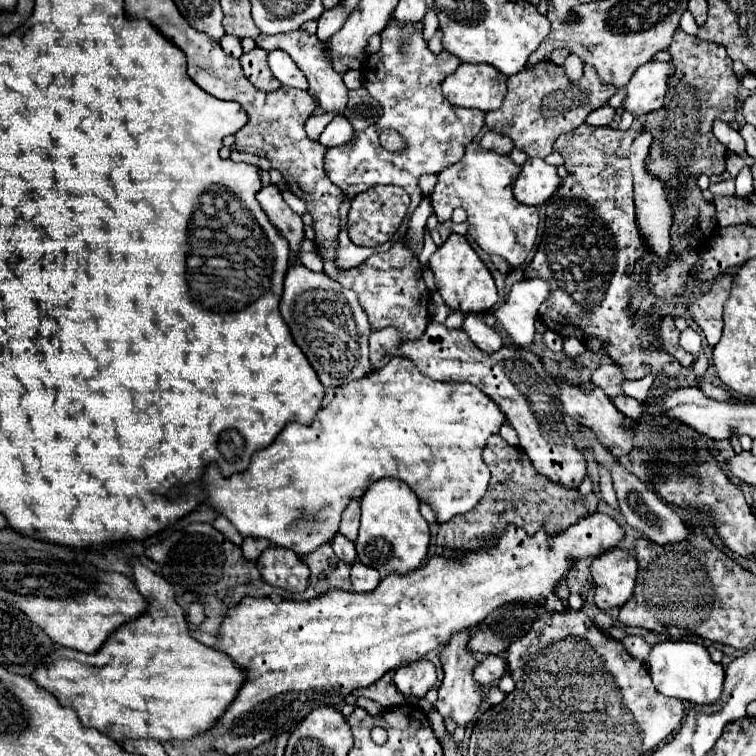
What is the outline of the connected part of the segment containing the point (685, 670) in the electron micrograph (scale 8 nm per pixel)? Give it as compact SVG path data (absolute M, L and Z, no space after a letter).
M662 642L656 644L646 660L648 672L654 672L656 690L664 696L688 700L692 704L716 704L724 690L726 670L722 664L712 662L706 648L694 642Z

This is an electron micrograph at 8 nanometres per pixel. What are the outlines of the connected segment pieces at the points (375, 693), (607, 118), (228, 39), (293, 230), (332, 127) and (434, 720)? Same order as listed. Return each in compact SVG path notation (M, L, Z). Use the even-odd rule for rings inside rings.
M386 672L378 682L370 684L366 688L354 690L354 696L366 696L370 700L376 700L382 706L400 706L406 702L406 698L402 694L398 694L392 678L394 678L394 672Z
M602 106L602 108L594 110L592 114L588 114L586 124L590 124L590 126L608 126L612 120L614 120L614 108Z
M224 36L220 38L220 46L222 50L232 56L232 58L240 58L242 56L242 46L240 46L240 38L234 38L234 36Z
M276 184L270 186L262 186L262 190L256 194L258 202L262 206L262 210L268 214L268 218L272 220L272 224L286 236L286 240L290 242L290 250L294 254L298 254L300 250L300 240L304 238L304 224L302 218L292 212L292 208L284 202L280 190L276 188Z
M334 116L334 120L322 130L318 136L318 142L324 146L342 146L344 142L350 142L354 138L354 128L344 116Z
M437 711L430 712L428 714L428 719L434 735L439 741L449 735L449 732L445 728L443 717Z

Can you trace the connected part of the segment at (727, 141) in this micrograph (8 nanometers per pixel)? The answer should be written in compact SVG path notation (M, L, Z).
M716 120L716 124L714 124L714 136L716 136L730 152L734 152L734 154L746 152L744 138L738 134L738 130L732 130L726 122Z

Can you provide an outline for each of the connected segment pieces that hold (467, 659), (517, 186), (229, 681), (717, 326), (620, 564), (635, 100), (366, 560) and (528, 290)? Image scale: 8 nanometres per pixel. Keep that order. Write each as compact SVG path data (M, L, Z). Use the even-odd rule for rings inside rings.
M458 632L450 638L450 642L444 646L444 650L440 652L440 662L442 662L442 670L444 670L444 680L438 688L438 702L436 702L436 710L444 716L444 718L452 718L458 726L466 726L474 714L478 712L480 704L482 704L482 686L472 678L472 670L476 666L474 656L470 654L470 650L466 648L466 642L470 638L470 632Z
M528 158L514 182L514 196L522 204L540 206L554 194L560 182L556 166L550 166L540 158Z
M134 554L128 556L128 564L132 566L136 588L150 602L142 618L118 628L96 654L74 652L70 648L56 650L48 662L36 668L32 678L38 686L54 694L62 706L74 708L84 726L96 728L116 742L128 738L154 738L160 742L172 738L192 740L208 732L208 726L216 726L216 718L224 714L232 698L240 692L240 686L244 686L244 670L228 654L220 654L220 650L208 648L190 636L184 610L174 598L174 588L162 576L148 570Z
M724 276L714 282L712 290L700 296L696 302L690 304L690 314L694 322L704 332L710 346L718 344L722 334L722 310L730 294L730 276Z
M608 550L592 560L590 570L596 582L594 600L602 610L622 606L632 598L638 564L628 550Z
M646 62L640 66L628 82L628 94L622 108L636 118L646 116L662 106L666 94L666 82L674 66L668 62Z
M382 478L362 498L362 522L356 540L356 554L362 564L376 568L382 576L390 572L410 572L418 568L430 546L428 522L418 510L420 500L396 478Z
M540 278L522 280L512 286L510 298L502 306L486 314L492 314L496 318L496 326L502 328L510 344L530 346L536 336L538 308L548 298L548 294L550 294L548 282Z

